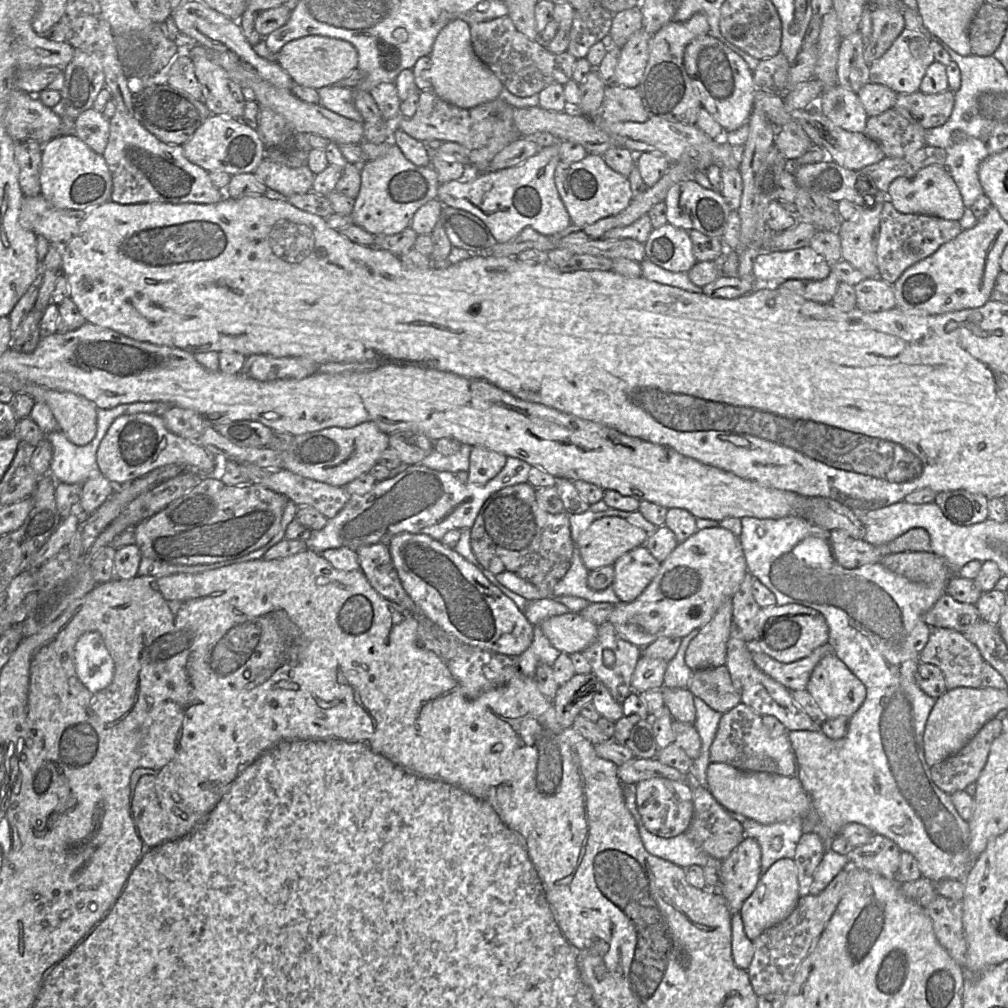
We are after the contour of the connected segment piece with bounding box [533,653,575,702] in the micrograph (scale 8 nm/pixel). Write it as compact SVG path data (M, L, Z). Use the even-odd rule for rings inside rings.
M560 653L552 667L546 664L538 665L533 678L542 695L553 702L558 687L564 685L574 675L575 670L569 655Z

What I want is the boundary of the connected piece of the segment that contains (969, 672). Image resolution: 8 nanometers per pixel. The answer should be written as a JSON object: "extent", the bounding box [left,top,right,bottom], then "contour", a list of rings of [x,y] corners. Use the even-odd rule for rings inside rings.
{"extent":[920,627,984,690],"contour":[[[932,627],[925,647],[920,652],[920,663],[937,666],[943,673],[947,690],[957,687],[981,687],[981,673],[984,659],[978,648],[962,633],[952,629]]]}

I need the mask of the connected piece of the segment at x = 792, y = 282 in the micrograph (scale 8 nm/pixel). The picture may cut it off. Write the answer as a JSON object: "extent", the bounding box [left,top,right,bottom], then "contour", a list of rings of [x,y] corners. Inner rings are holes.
{"extent":[777,271,840,303],"contour":[[[831,271],[830,274],[822,280],[789,279],[777,285],[778,288],[791,290],[809,300],[818,303],[831,303],[839,283],[840,280],[836,274]]]}

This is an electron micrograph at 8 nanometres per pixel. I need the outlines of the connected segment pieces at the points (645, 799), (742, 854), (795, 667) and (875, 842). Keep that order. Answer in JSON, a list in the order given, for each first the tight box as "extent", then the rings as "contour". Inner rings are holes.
[{"extent":[635,777,693,838],"contour":[[[656,777],[639,782],[635,789],[637,810],[649,832],[672,838],[687,831],[693,815],[692,786],[687,781]]]},{"extent":[718,837,761,913],"contour":[[[750,837],[743,841],[724,859],[718,869],[720,893],[729,911],[739,913],[744,901],[755,890],[761,876],[761,848]]]},{"extent":[752,644,829,691],"contour":[[[829,644],[815,649],[810,655],[792,663],[781,663],[763,652],[753,649],[752,658],[756,666],[790,691],[805,690],[817,664],[829,653]]]},{"extent":[847,834,901,879],"contour":[[[874,834],[868,843],[857,846],[847,855],[849,865],[896,879],[901,850],[891,839]]]}]

